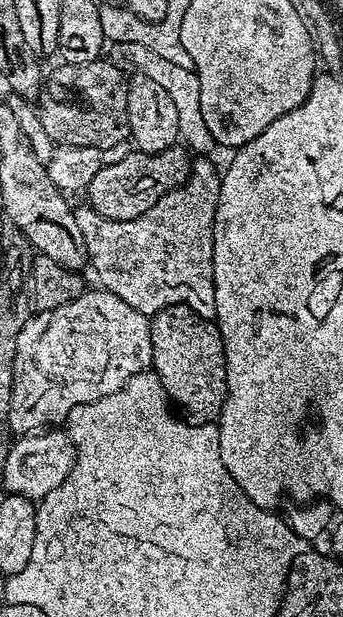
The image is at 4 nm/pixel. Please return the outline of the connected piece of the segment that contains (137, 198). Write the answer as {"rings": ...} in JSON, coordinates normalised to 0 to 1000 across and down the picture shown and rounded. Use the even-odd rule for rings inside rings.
{"rings":[[[510,237],[475,246],[385,245],[367,256],[324,266],[300,266],[297,274],[268,288],[251,305],[248,323],[257,321],[259,335],[280,339],[303,353],[318,357],[382,357],[408,353],[484,311],[519,305],[554,287],[560,253],[539,238]]]}

